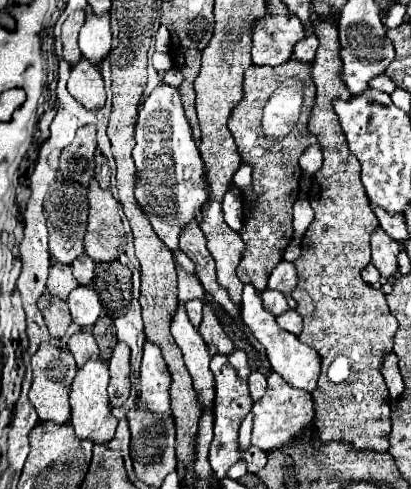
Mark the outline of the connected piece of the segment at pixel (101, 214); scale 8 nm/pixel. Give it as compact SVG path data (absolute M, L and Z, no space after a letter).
M90 181L90 211L88 211L88 227L84 237L86 253L96 263L110 263L118 259L126 245L124 225L118 215L118 203L110 191L98 187L98 181Z

